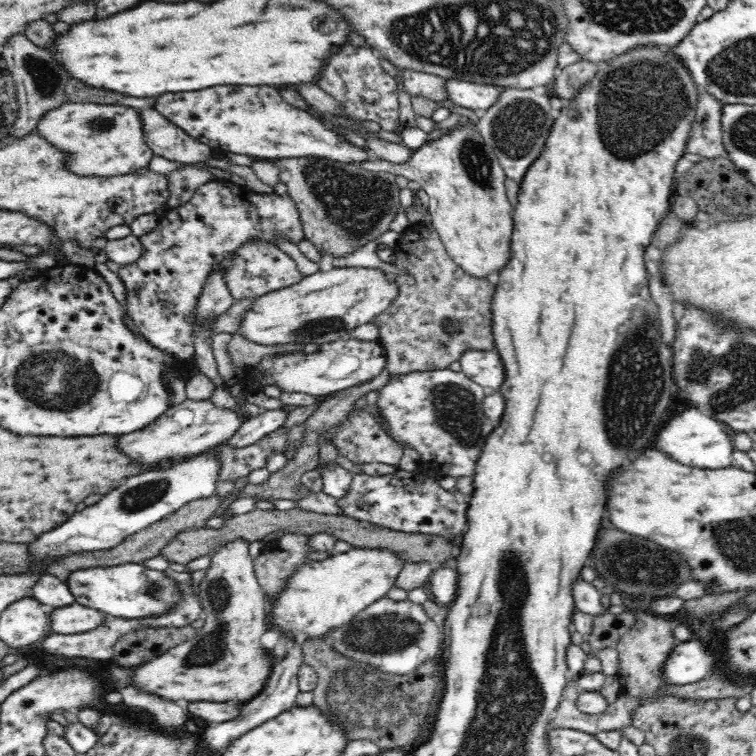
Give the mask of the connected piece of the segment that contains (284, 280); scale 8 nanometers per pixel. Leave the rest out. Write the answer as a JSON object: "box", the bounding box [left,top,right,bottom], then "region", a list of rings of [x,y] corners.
{"box":[222,238,304,300],"region":[[[250,238],[238,250],[234,250],[234,254],[228,258],[228,266],[224,268],[222,275],[230,295],[236,300],[254,299],[267,292],[298,284],[304,278],[294,259],[276,247],[274,242],[268,242],[263,238]]]}

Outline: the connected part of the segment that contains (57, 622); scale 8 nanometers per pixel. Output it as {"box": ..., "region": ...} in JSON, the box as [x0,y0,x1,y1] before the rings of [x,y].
{"box":[49,602,105,635],"region":[[[76,602],[53,609],[49,617],[52,632],[60,635],[86,634],[98,630],[105,621],[105,613],[101,610]]]}

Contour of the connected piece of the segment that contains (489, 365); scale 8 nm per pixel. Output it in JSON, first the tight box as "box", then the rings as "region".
{"box":[460,351,506,392],"region":[[[496,351],[464,352],[460,357],[461,372],[488,392],[501,392],[506,382],[506,367]]]}

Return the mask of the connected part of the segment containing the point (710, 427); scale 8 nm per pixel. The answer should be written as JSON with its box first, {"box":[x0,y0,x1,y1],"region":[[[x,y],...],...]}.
{"box":[656,406,734,468],"region":[[[686,406],[682,412],[676,412],[666,426],[658,432],[656,448],[668,454],[672,460],[696,468],[728,468],[734,464],[732,452],[734,450],[733,435],[730,430],[706,413],[700,412],[694,406]]]}

